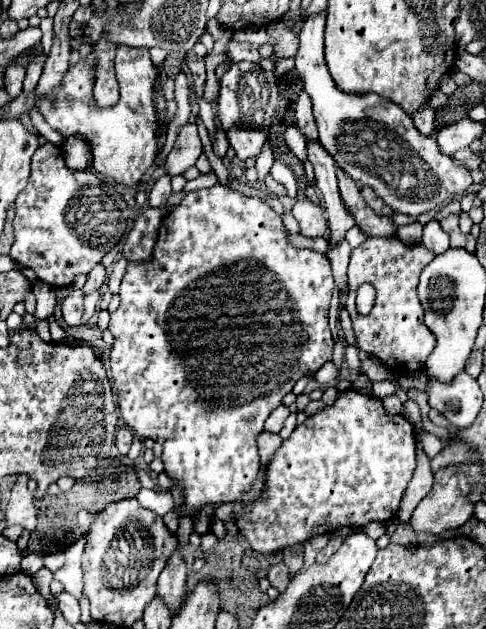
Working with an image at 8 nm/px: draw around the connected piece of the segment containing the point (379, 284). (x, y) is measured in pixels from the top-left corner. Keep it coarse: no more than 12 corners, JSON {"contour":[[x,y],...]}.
{"contour":[[399,238],[351,252],[349,286],[377,290],[373,314],[345,308],[359,350],[401,376],[423,370],[419,274],[435,254]]}

